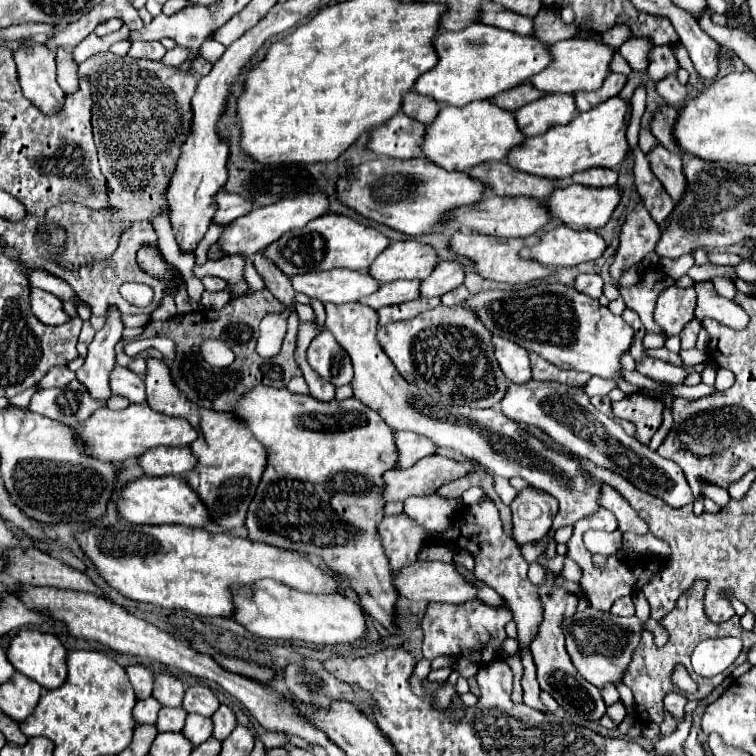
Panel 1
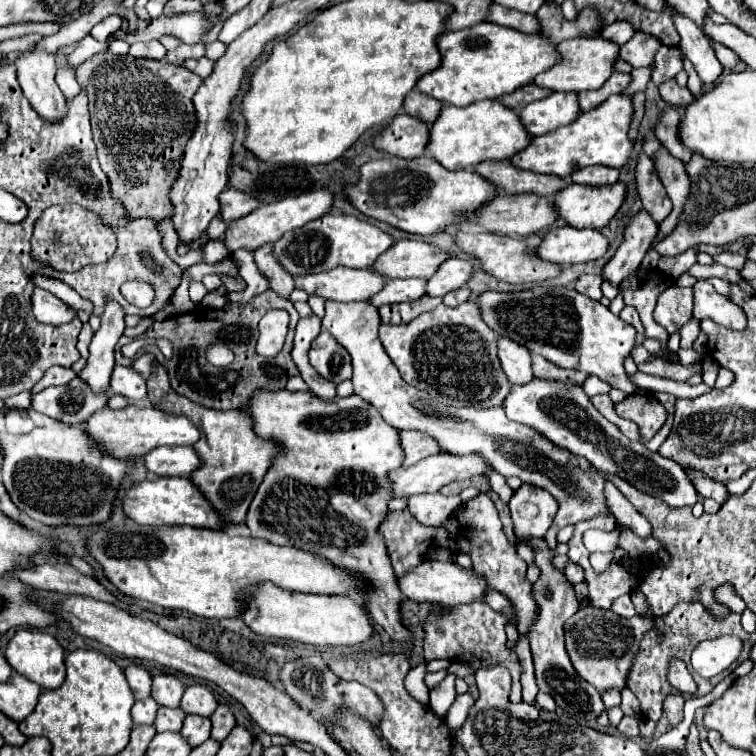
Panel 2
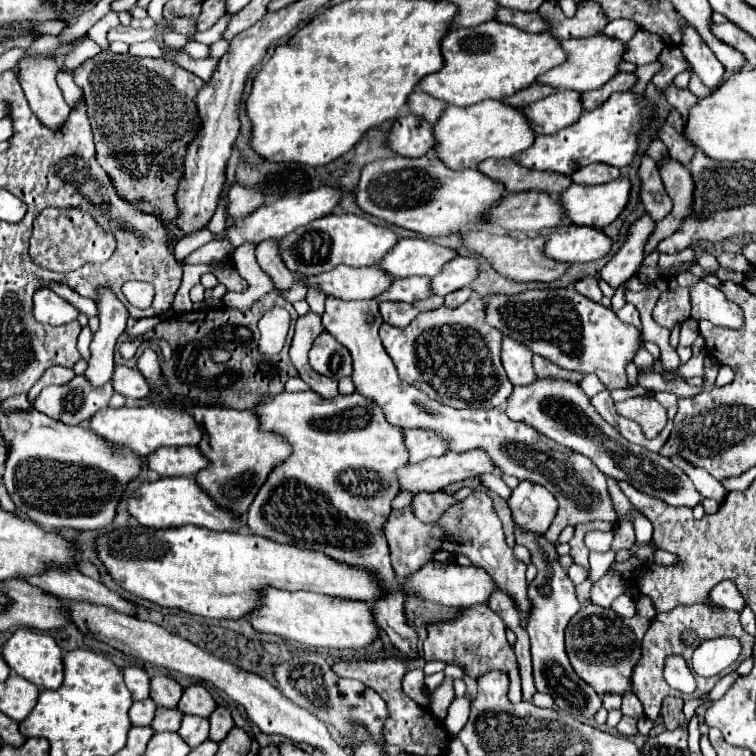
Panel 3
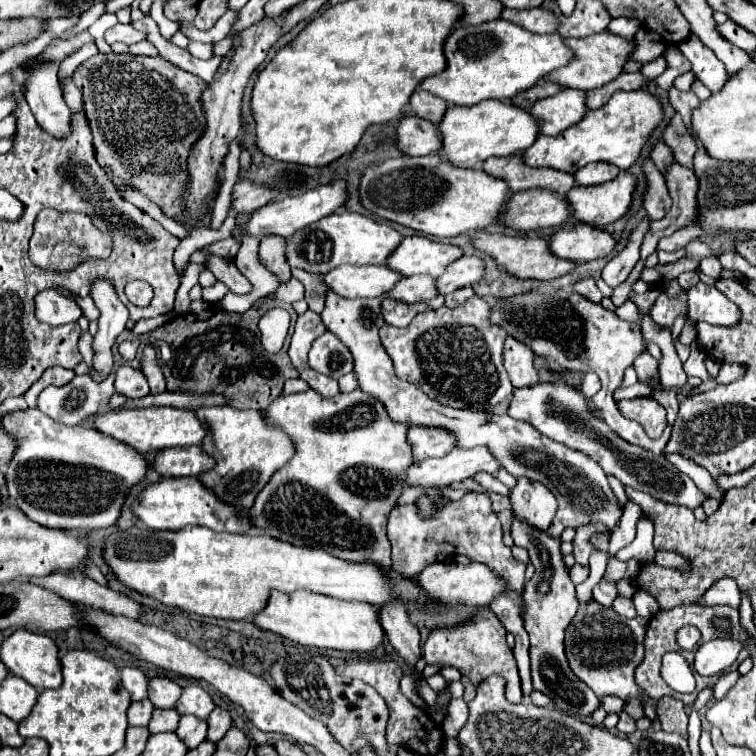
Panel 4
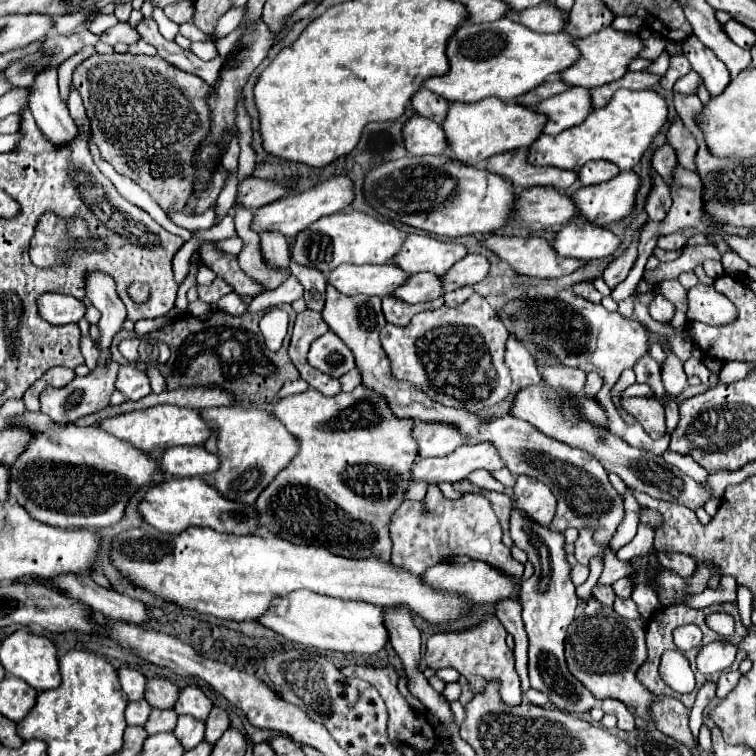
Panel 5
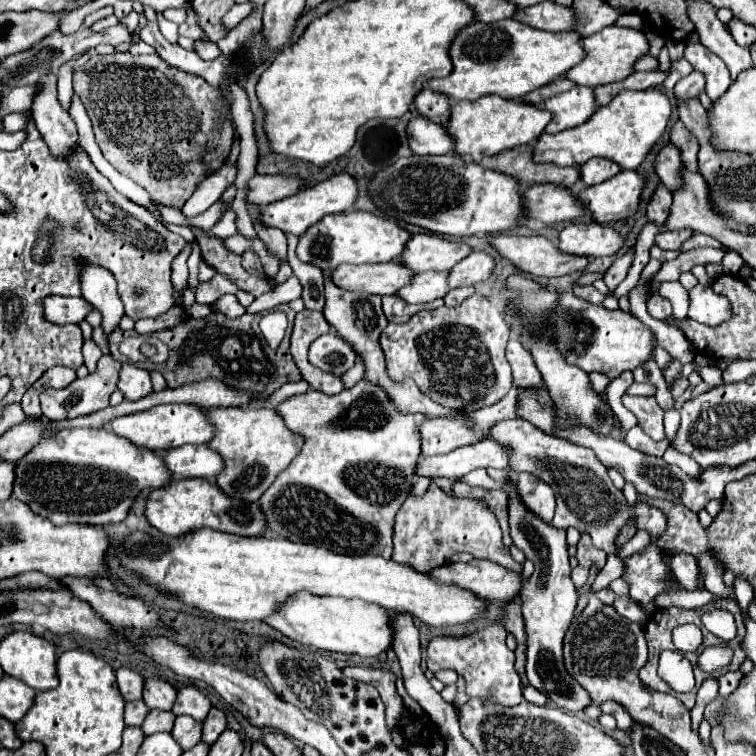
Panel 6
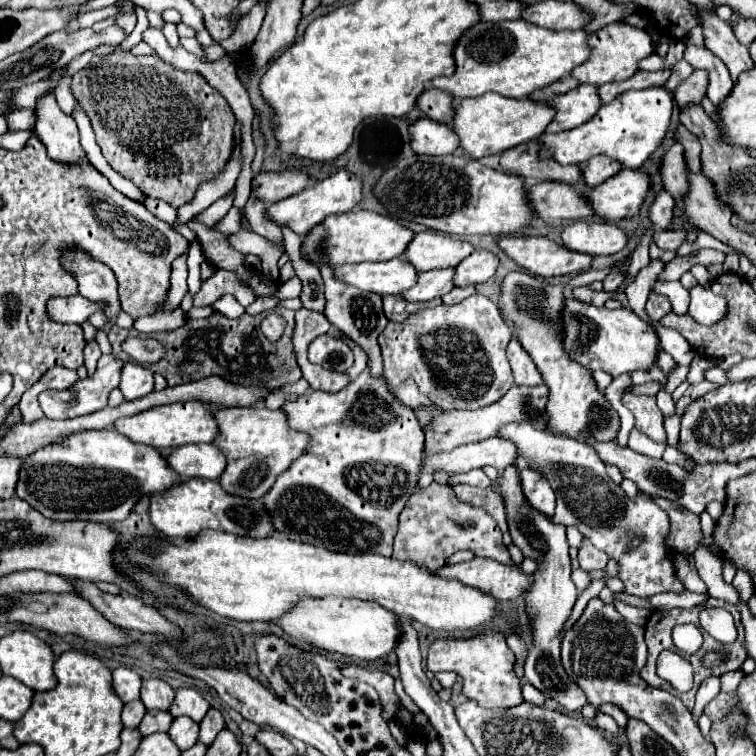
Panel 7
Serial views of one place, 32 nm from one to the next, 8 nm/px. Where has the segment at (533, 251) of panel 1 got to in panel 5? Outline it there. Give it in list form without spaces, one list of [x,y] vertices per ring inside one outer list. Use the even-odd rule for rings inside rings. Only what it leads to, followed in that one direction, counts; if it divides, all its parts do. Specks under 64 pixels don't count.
[[[572,220],[558,234],[554,248],[562,256],[572,256],[580,260],[612,256],[620,246],[620,238],[608,230],[594,226],[584,220]]]

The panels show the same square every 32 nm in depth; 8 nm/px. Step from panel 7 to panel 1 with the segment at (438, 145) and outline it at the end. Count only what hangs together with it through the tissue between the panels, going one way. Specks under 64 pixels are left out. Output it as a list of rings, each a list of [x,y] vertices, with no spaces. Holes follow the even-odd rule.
[[[398,112],[384,126],[372,130],[368,148],[378,156],[390,158],[420,158],[420,140],[424,138],[424,124]]]

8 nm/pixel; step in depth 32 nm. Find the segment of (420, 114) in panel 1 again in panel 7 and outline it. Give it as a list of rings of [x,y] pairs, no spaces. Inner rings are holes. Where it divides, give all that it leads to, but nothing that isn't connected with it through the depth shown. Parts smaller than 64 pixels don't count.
[[[426,88],[420,98],[418,106],[422,112],[426,112],[428,118],[440,122],[440,124],[450,124],[454,116],[454,98],[448,96],[448,92],[440,88]]]

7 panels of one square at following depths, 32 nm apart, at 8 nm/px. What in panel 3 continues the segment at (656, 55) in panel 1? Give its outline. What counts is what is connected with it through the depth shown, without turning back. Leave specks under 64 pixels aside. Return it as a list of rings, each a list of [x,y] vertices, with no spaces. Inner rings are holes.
[[[666,46],[666,48],[662,50],[662,54],[658,56],[658,60],[660,60],[664,66],[662,66],[662,70],[652,78],[652,82],[654,82],[656,88],[660,88],[660,90],[668,88],[668,84],[672,84],[672,80],[674,80],[680,72],[684,72],[684,70],[688,68],[688,60],[684,60],[684,56],[682,56],[682,52],[680,52],[678,46]]]

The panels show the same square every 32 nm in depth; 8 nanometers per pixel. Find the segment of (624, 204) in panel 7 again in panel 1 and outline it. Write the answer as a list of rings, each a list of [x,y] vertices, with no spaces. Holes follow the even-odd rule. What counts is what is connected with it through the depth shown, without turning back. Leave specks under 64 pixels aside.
[[[570,184],[556,188],[550,200],[546,200],[546,206],[554,218],[560,218],[574,230],[598,230],[608,224],[620,198],[622,190],[618,186],[588,188],[582,184]]]

